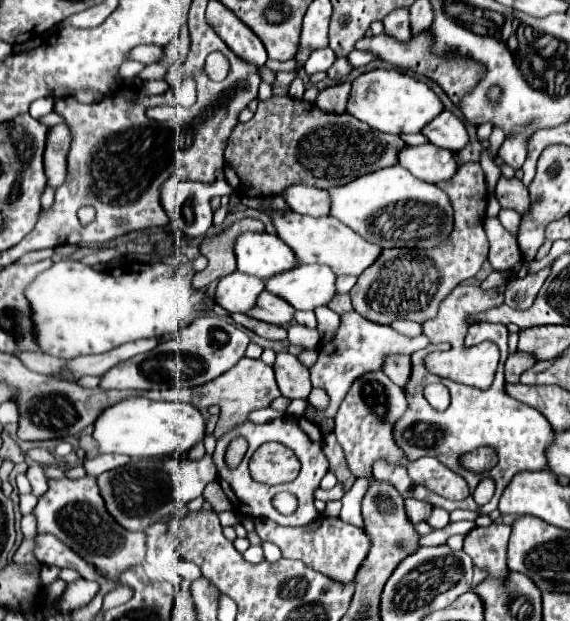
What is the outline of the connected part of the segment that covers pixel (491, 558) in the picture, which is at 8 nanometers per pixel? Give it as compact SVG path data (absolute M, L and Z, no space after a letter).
M491 523L489 527L475 527L465 535L463 551L473 559L473 565L487 571L497 581L505 581L511 571L507 567L507 545L511 525Z

